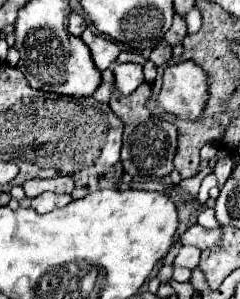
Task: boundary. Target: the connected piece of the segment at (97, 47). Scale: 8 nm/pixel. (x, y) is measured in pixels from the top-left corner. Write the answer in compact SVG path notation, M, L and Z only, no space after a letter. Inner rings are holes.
M86 28L86 30L84 30L82 40L84 40L84 44L90 48L92 60L94 60L94 64L96 64L96 68L98 68L100 72L104 72L106 68L110 68L110 66L116 62L118 54L122 52L122 50L120 50L120 44L116 44L114 40L106 40L106 38L102 38L102 36L96 36L96 34L92 32L92 28Z

